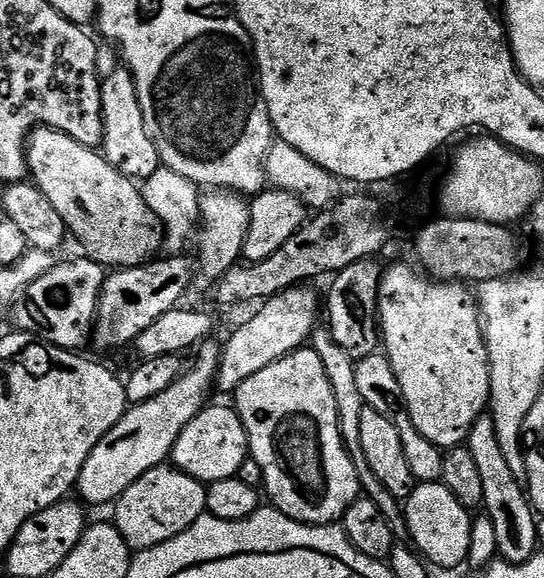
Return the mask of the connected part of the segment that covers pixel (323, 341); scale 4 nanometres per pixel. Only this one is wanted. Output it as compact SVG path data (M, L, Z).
M318 327L313 330L310 345L318 355L318 359L322 361L322 365L326 370L326 377L330 381L331 390L334 392L335 406L338 407L340 433L343 435L344 446L347 448L349 455L351 455L351 461L358 471L361 490L372 502L378 504L382 515L385 515L390 523L396 539L402 543L407 542L409 540L408 522L403 516L399 498L390 495L390 491L386 491L382 483L378 482L378 479L375 478L374 473L370 470L370 465L366 461L366 455L363 454L362 443L359 438L359 416L366 406L359 394L358 383L355 382L354 378L355 361L352 360L352 357L346 351L342 350L342 347L334 343L333 337L326 327Z

